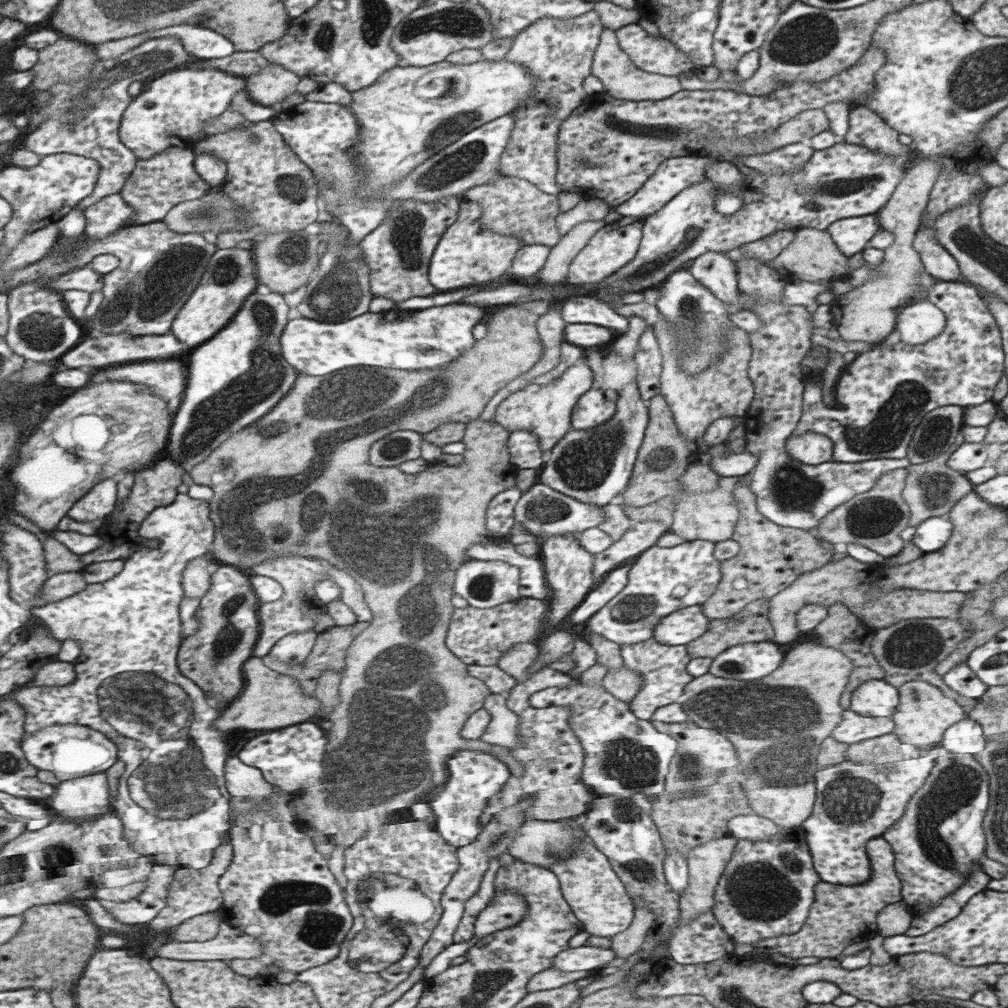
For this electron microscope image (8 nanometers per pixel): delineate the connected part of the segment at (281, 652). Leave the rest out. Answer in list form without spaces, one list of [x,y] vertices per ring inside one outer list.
[[[309,630],[309,632],[293,632],[279,640],[273,648],[273,656],[277,656],[283,662],[305,662],[311,652],[315,650],[321,634]]]

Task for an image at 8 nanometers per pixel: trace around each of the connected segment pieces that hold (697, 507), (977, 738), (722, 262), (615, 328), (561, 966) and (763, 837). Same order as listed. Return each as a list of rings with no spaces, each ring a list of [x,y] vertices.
[[[751,474],[743,478],[721,478],[717,484],[719,488],[715,488],[715,492],[679,496],[675,502],[675,512],[673,512],[673,522],[669,526],[669,532],[681,536],[685,542],[693,542],[693,540],[707,540],[713,544],[731,542],[735,524],[739,520],[739,508],[733,492],[737,486],[749,486],[749,484],[751,484]]]
[[[967,718],[957,722],[955,726],[949,726],[949,730],[945,730],[945,742],[941,742],[941,746],[949,754],[965,754],[965,756],[981,754],[985,744],[987,742],[985,736],[981,734],[979,724]]]
[[[709,250],[709,252],[701,254],[699,258],[695,258],[691,264],[687,264],[685,270],[691,272],[697,282],[705,284],[719,300],[739,306],[739,302],[737,302],[737,270],[735,270],[735,262],[733,262],[731,254],[727,254],[723,250]]]
[[[577,296],[565,300],[565,304],[561,304],[561,316],[567,324],[603,326],[611,330],[611,334],[615,336],[625,336],[629,332],[629,318],[617,314],[607,304],[589,296]]]
[[[579,946],[569,948],[565,954],[557,954],[553,960],[553,968],[561,972],[577,972],[577,970],[591,970],[597,972],[605,964],[619,958],[611,948],[593,948],[593,946]]]
[[[751,812],[749,816],[737,816],[729,820],[729,834],[731,838],[739,840],[749,840],[749,842],[767,842],[773,836],[777,836],[781,828],[771,822],[769,818],[761,818],[755,812]]]

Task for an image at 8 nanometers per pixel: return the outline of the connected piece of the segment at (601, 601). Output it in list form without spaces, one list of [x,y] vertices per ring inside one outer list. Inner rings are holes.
[[[629,562],[629,564],[625,564],[625,566],[621,566],[621,568],[613,570],[613,572],[609,572],[609,574],[605,576],[605,580],[603,580],[601,584],[597,584],[595,590],[591,590],[589,596],[573,610],[573,618],[569,618],[569,622],[571,622],[571,624],[583,624],[583,622],[589,620],[597,610],[601,610],[603,606],[607,606],[607,602],[609,602],[611,598],[615,598],[615,596],[627,586],[627,582],[629,582],[627,572],[631,570],[633,564],[635,564],[635,562]]]

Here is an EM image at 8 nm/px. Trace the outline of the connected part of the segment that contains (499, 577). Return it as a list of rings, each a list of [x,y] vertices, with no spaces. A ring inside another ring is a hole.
[[[469,560],[457,570],[457,582],[453,584],[453,590],[457,596],[469,602],[469,606],[477,610],[487,610],[495,606],[503,606],[507,602],[515,602],[521,598],[519,594],[519,568],[507,562],[479,562],[479,560]]]

